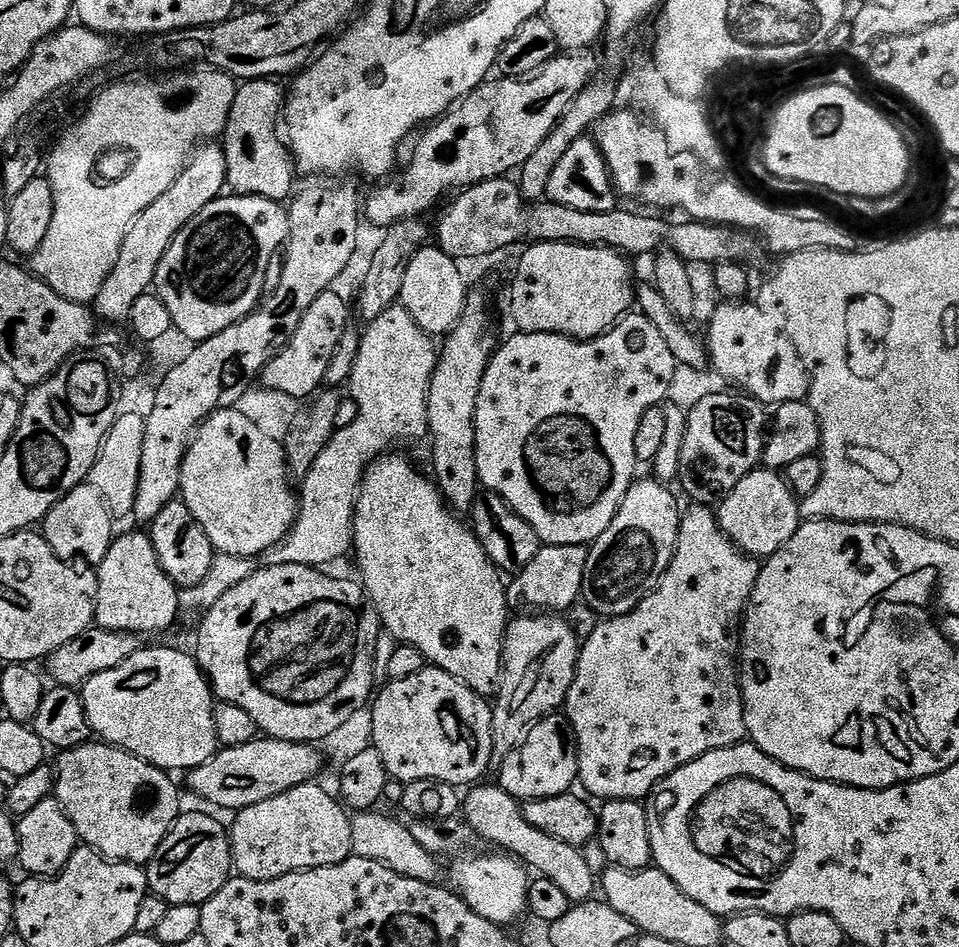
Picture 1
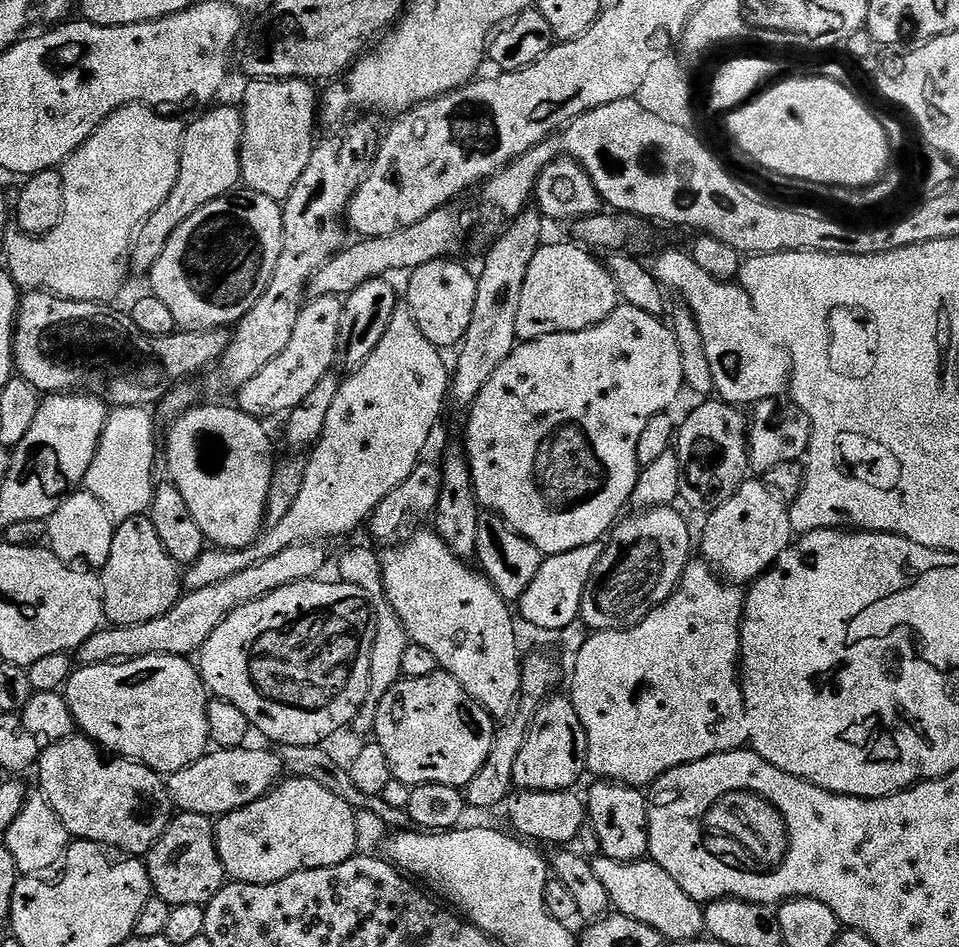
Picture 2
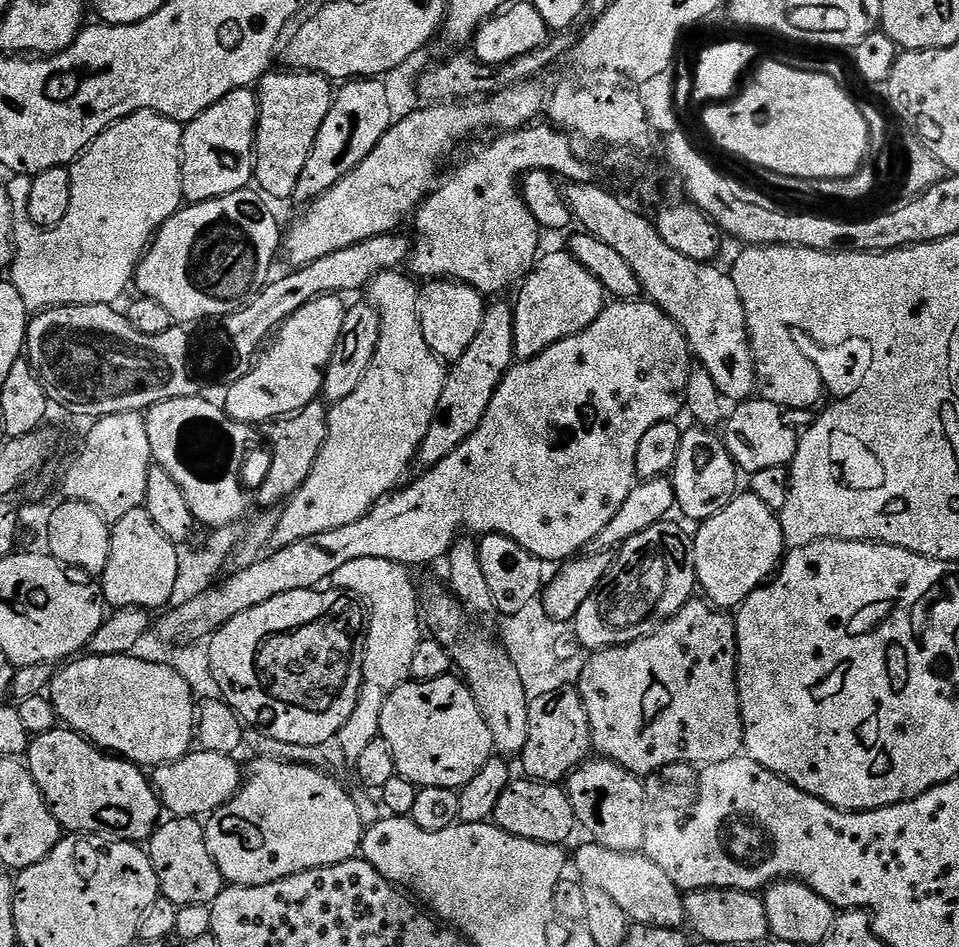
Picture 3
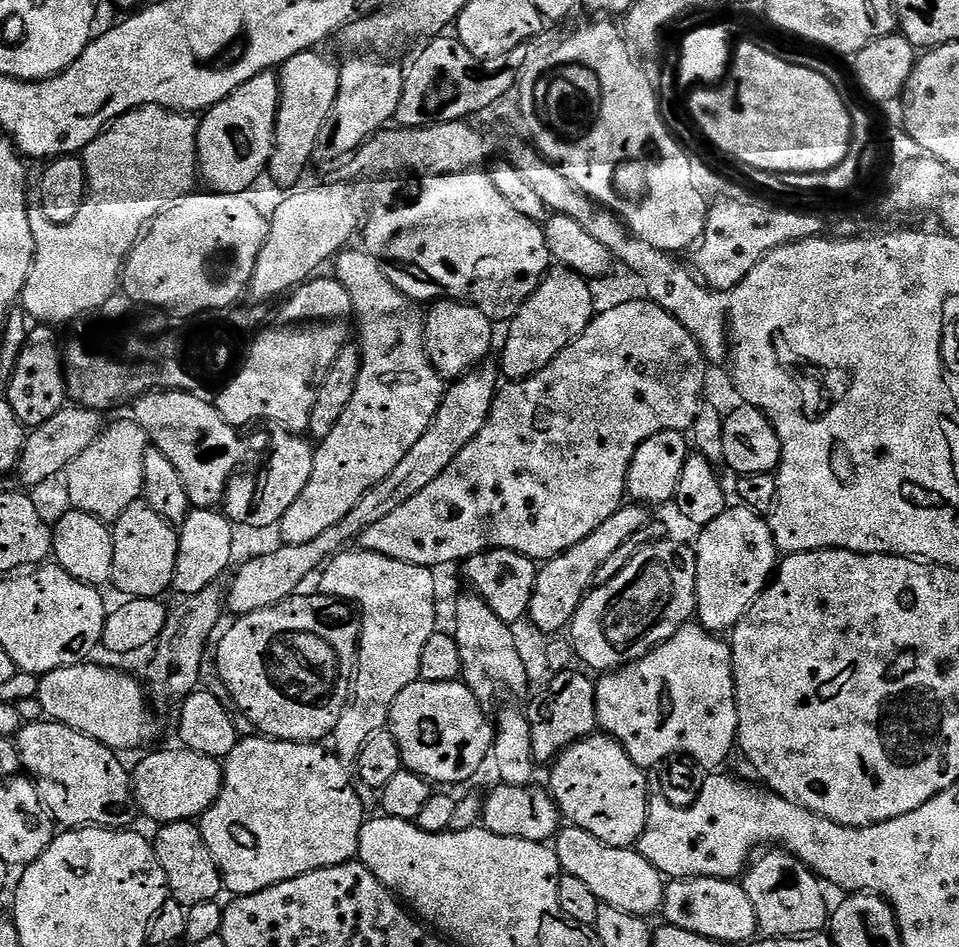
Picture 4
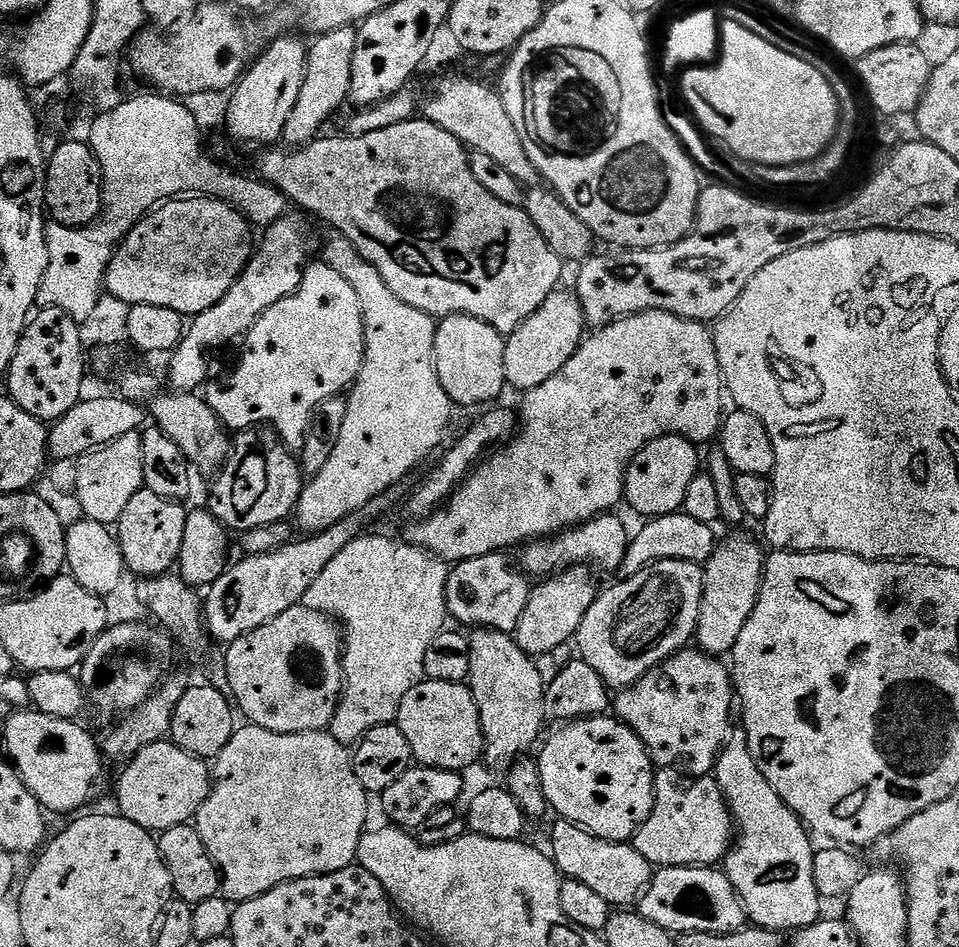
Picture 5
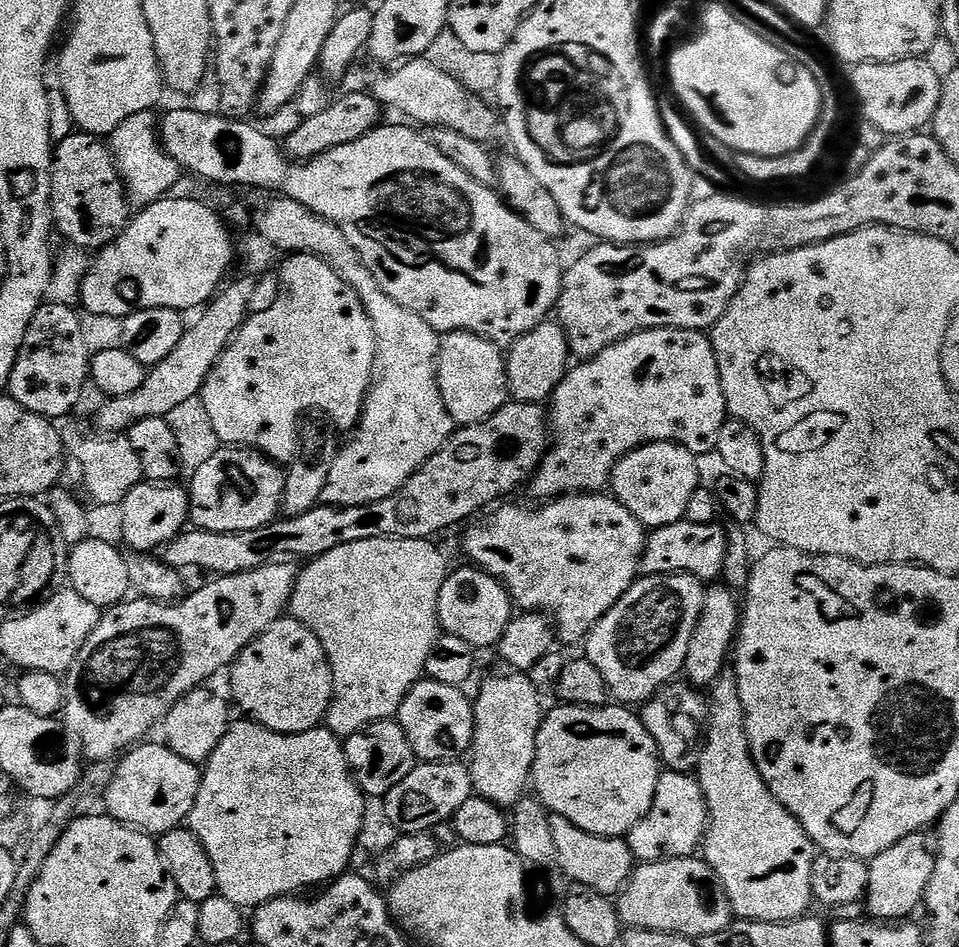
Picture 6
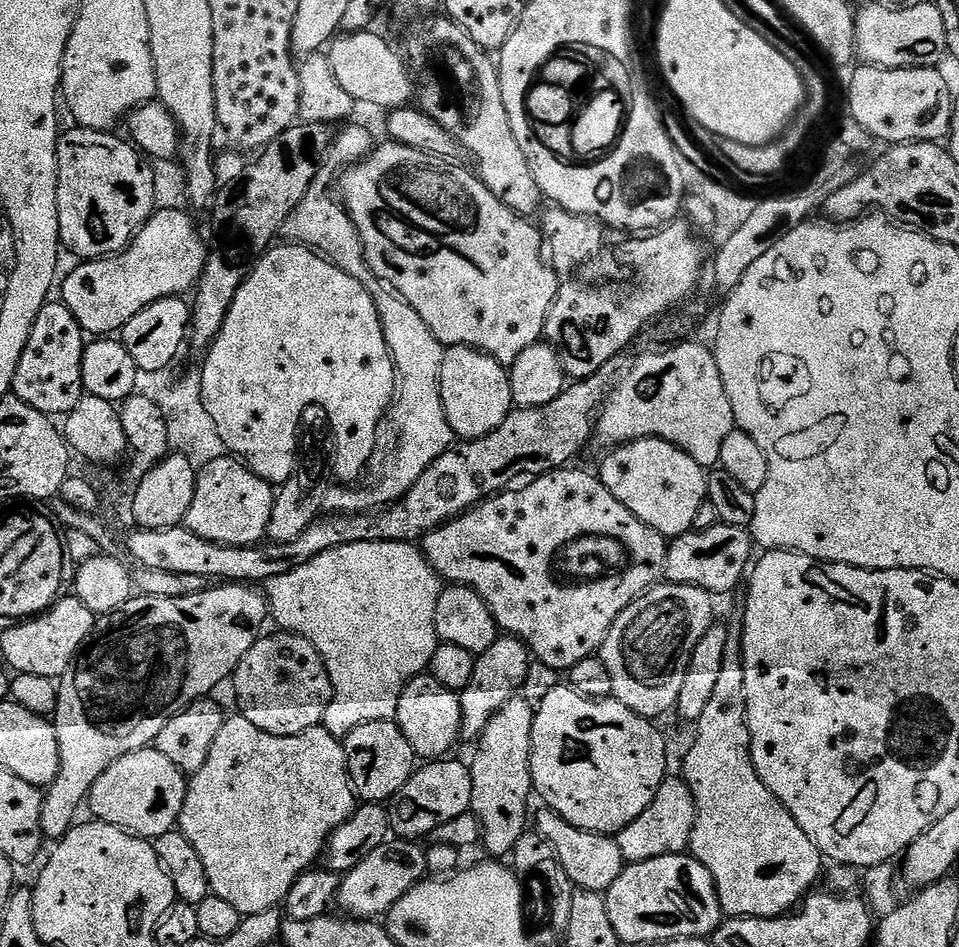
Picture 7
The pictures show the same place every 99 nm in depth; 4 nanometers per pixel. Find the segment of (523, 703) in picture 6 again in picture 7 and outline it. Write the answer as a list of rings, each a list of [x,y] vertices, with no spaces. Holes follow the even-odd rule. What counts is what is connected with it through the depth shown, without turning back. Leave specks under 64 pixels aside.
[[[513,698],[490,718],[486,730],[480,735],[475,745],[476,753],[470,759],[472,770],[472,806],[471,813],[480,822],[482,833],[482,848],[489,852],[489,857],[504,858],[511,853],[512,848],[522,838],[522,834],[529,827],[530,812],[528,816],[528,795],[533,795],[532,767],[532,718],[534,708],[531,703],[523,698]]]

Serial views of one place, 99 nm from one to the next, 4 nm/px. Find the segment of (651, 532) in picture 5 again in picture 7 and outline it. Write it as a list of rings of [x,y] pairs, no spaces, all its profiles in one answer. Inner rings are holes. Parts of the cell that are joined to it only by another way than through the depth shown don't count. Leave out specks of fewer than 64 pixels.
[[[717,523],[701,532],[695,530],[675,537],[668,545],[663,579],[669,584],[689,584],[701,588],[713,597],[727,597],[736,587],[743,585],[746,573],[753,563],[754,541],[749,529]]]

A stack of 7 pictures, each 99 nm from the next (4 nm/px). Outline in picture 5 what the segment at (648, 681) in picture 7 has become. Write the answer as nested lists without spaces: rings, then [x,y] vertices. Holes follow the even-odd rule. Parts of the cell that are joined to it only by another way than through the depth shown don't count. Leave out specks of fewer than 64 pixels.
[[[663,560],[616,582],[605,592],[603,589],[590,610],[586,610],[586,618],[582,618],[582,626],[574,637],[579,659],[586,661],[590,670],[598,670],[609,689],[623,690],[638,683],[651,668],[693,643],[703,585],[701,565]]]

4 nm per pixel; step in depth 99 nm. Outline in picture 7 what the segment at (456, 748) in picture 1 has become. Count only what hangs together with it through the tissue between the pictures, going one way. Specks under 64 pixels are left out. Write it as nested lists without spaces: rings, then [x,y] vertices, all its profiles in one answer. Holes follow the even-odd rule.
[[[430,674],[415,676],[406,686],[398,702],[395,722],[402,730],[402,734],[406,734],[406,742],[410,742],[417,757],[428,762],[447,757],[451,753],[448,751],[455,746],[456,740],[461,739],[460,697],[446,686],[442,686]]]

